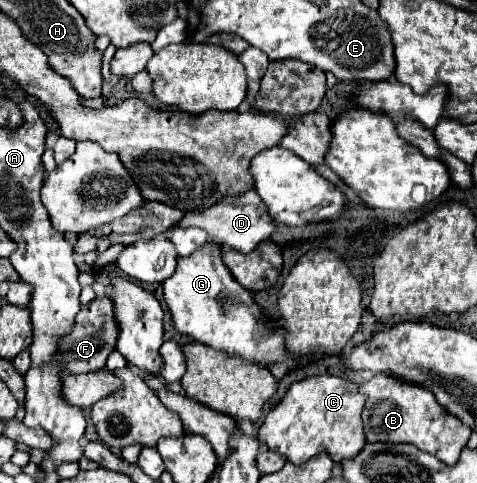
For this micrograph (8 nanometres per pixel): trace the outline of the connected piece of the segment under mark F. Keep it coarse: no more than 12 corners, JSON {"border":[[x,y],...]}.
{"border":[[108,297],[84,305],[58,341],[64,373],[106,365],[118,327]]}

